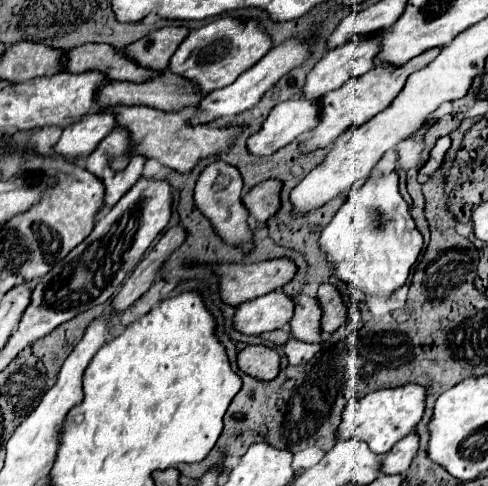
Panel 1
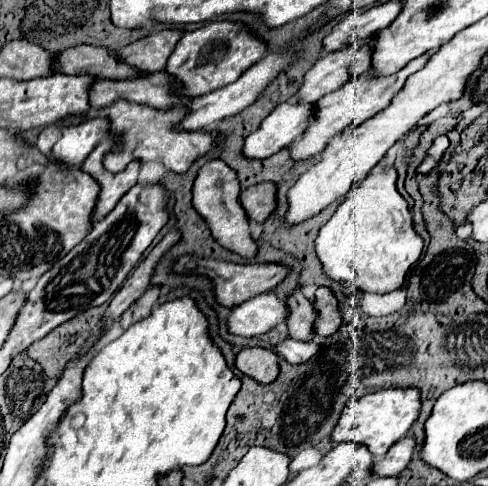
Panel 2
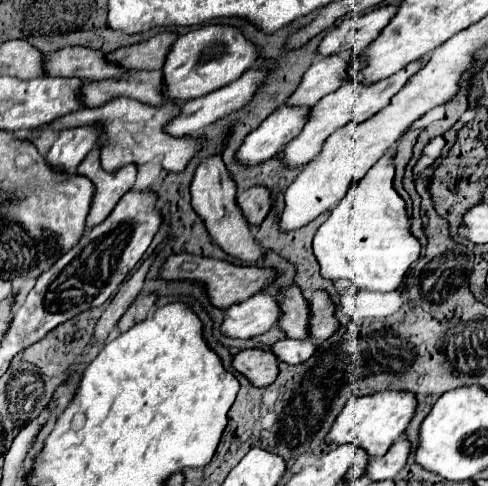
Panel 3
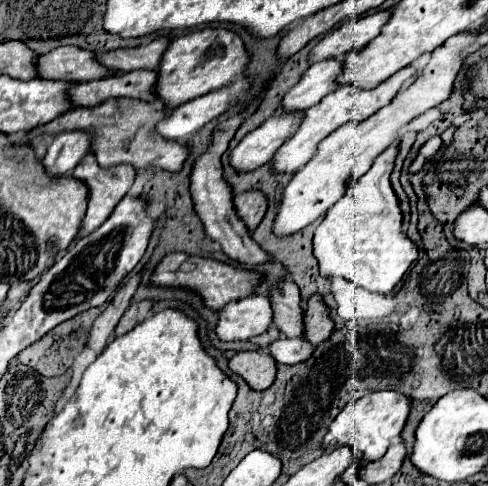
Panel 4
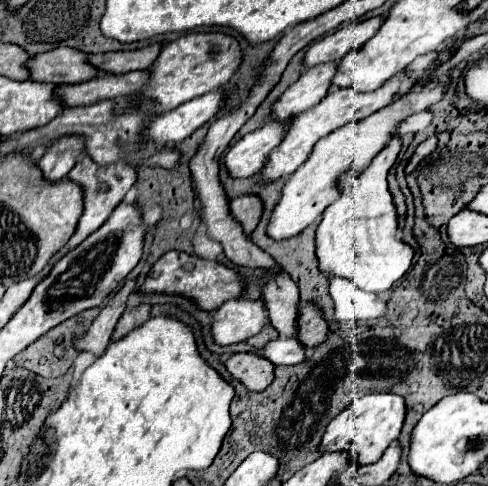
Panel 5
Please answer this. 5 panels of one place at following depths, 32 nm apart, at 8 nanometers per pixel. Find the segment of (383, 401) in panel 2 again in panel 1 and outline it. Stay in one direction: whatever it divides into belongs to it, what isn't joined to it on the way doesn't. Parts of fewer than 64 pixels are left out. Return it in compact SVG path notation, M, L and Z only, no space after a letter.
M416 384L376 390L376 392L366 394L364 398L354 398L348 402L342 414L342 422L336 430L336 438L338 440L362 440L370 446L374 454L386 454L398 440L410 434L414 426L420 422L424 414L424 398L426 398L424 388L418 388Z

